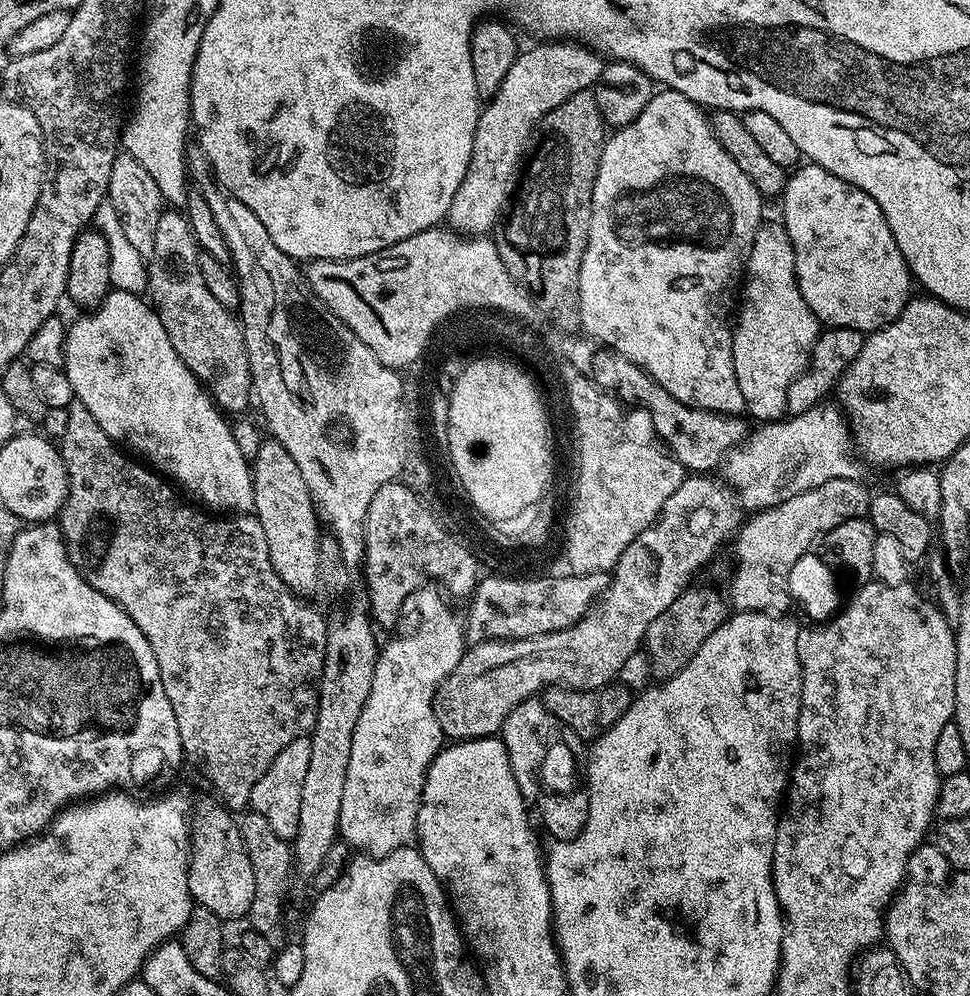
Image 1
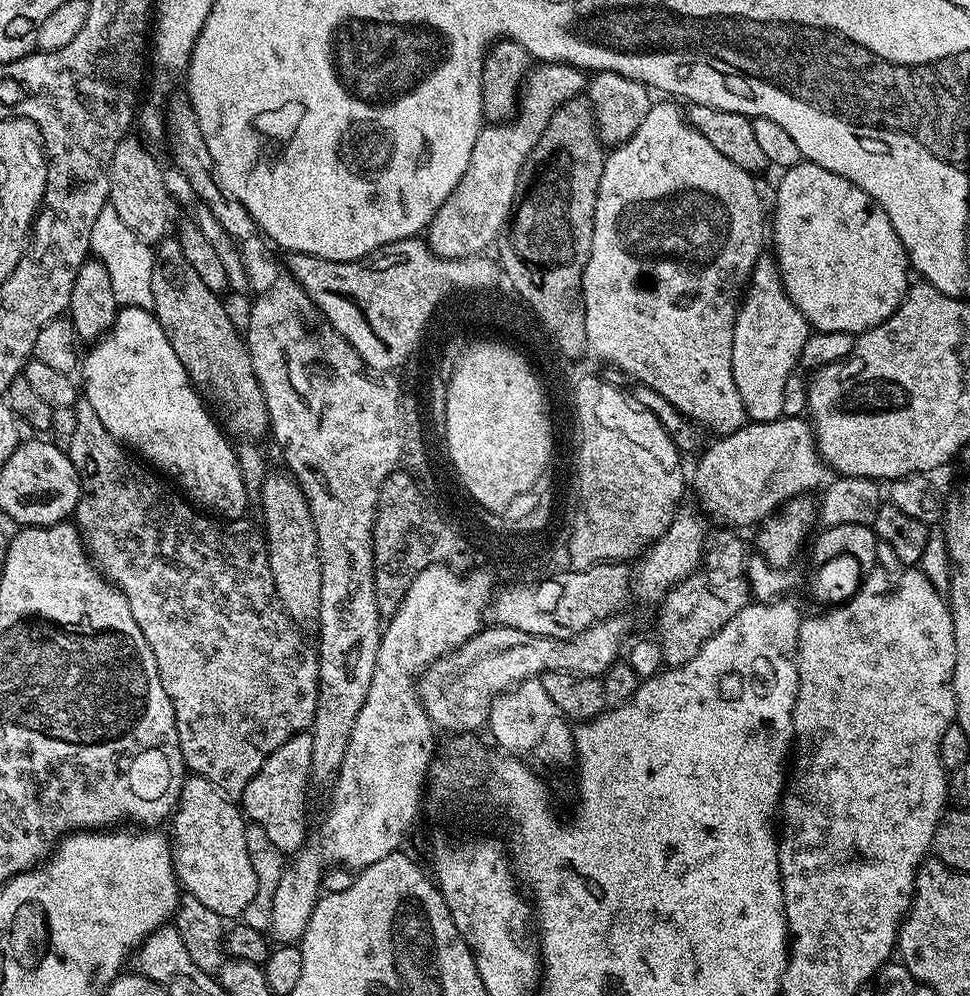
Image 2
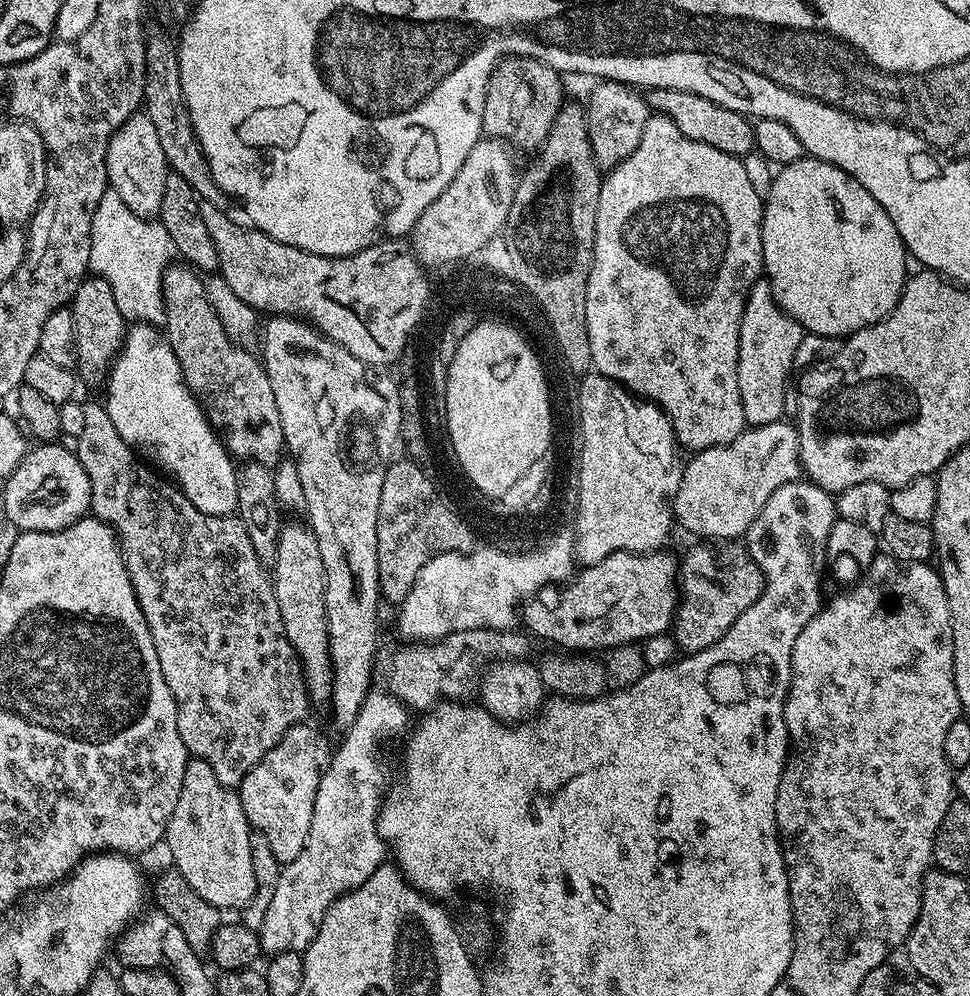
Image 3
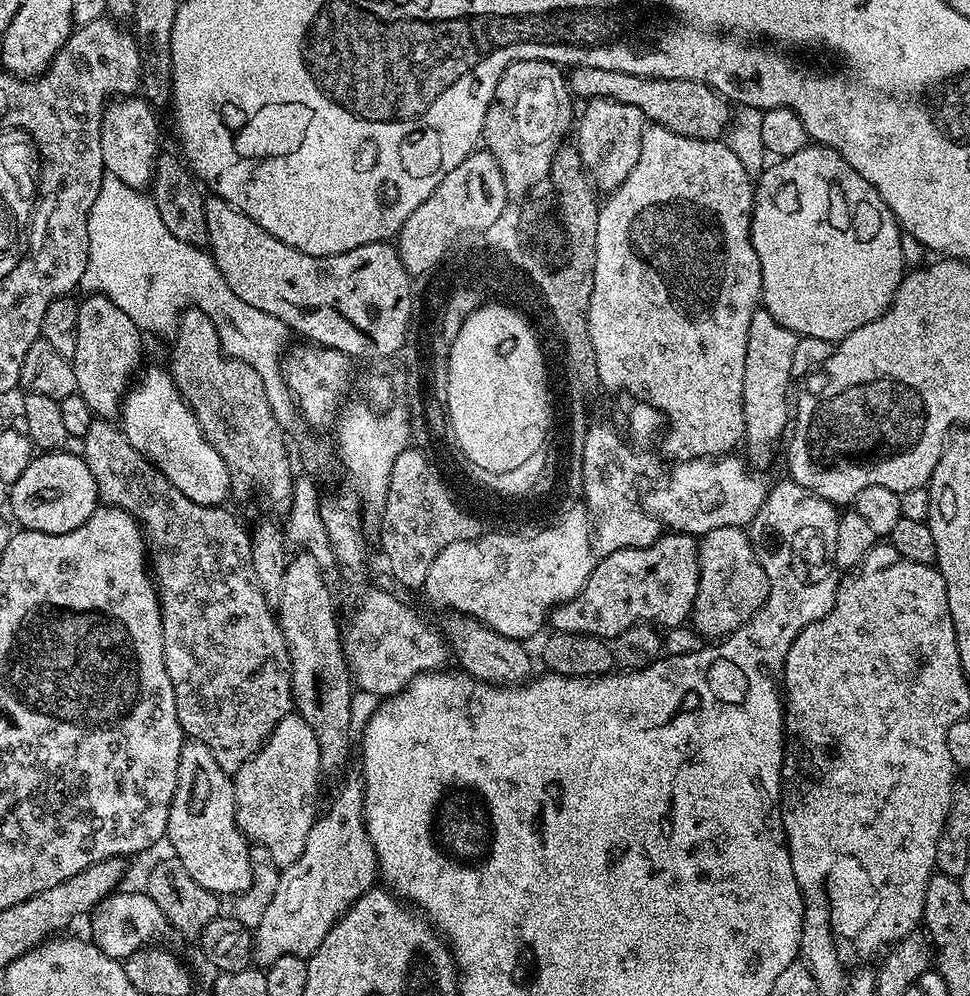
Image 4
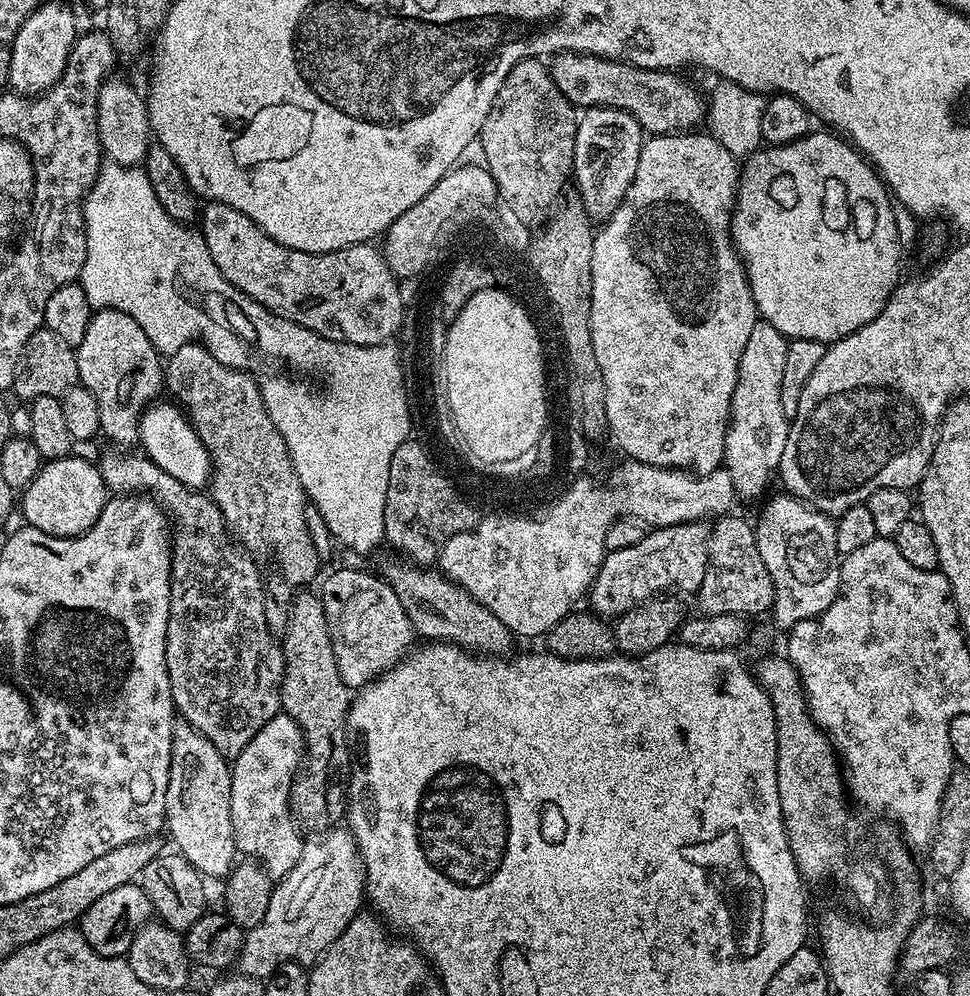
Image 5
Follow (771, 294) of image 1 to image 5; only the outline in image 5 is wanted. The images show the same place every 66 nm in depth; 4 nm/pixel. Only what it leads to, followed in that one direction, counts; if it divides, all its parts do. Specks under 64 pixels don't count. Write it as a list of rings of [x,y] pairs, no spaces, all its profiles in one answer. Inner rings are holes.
[[[757,322],[749,340],[746,350],[742,350],[742,362],[738,362],[738,382],[734,386],[732,399],[732,419],[728,423],[728,434],[724,439],[723,467],[730,474],[739,497],[752,500],[760,496],[768,488],[771,480],[777,479],[782,450],[786,450],[786,438],[790,427],[790,414],[782,406],[782,374],[786,367],[786,350],[788,337],[783,336],[774,326]]]

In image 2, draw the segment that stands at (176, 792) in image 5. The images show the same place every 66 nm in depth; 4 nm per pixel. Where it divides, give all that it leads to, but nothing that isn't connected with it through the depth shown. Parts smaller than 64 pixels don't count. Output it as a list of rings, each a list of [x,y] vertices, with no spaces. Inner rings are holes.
[[[194,774],[185,779],[180,800],[172,816],[173,864],[177,881],[187,895],[198,898],[225,920],[241,917],[257,890],[254,866],[250,863],[246,849],[247,823],[241,809],[233,804],[235,803],[218,791],[208,779]]]

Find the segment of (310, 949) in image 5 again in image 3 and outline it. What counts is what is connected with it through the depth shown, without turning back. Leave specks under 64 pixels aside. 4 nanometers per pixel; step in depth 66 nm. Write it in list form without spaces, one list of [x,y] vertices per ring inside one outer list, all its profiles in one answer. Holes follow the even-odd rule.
[[[369,691],[362,702],[362,710],[358,710],[358,718],[343,733],[340,749],[320,773],[306,846],[302,846],[302,854],[298,854],[294,862],[281,867],[274,899],[258,930],[260,946],[265,953],[303,954],[310,942],[314,942],[314,934],[318,934],[318,926],[322,926],[322,918],[334,901],[362,886],[362,882],[385,863],[386,845],[376,825],[386,796],[384,787],[388,784],[388,772],[379,756],[380,743],[387,736],[396,736],[404,727],[409,727],[410,712],[404,701],[391,692],[376,691]]]

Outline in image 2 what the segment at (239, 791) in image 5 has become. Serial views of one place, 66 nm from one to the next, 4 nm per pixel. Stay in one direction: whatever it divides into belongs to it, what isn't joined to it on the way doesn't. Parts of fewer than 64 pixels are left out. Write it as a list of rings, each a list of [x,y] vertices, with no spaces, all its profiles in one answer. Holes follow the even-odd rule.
[[[300,732],[294,738],[282,742],[266,762],[262,770],[250,778],[242,797],[242,812],[251,823],[262,826],[274,841],[274,846],[286,854],[296,854],[305,847],[308,836],[308,788],[312,778],[312,738],[308,732]]]

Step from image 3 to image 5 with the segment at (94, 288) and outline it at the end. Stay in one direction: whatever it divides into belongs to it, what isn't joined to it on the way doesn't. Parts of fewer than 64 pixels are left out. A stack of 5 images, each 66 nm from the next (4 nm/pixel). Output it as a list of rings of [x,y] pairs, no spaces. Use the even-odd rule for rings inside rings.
[[[97,308],[92,313],[86,326],[86,335],[74,349],[76,365],[78,366],[79,387],[90,390],[94,402],[98,402],[98,418],[100,432],[108,440],[113,440],[116,446],[135,445],[140,438],[140,415],[157,399],[156,396],[164,388],[164,364],[161,353],[157,352],[150,338],[146,338],[146,330],[130,318],[130,314],[122,314],[117,308]]]

